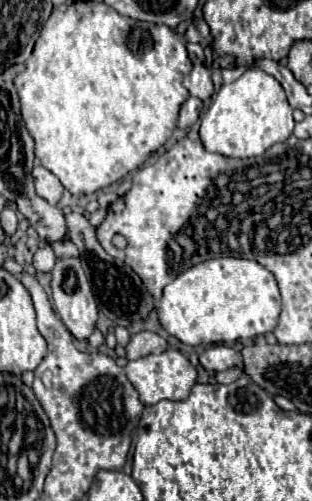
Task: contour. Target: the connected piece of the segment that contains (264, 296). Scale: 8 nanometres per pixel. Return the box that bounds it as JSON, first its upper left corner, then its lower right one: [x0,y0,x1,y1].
[157,258,281,344]

